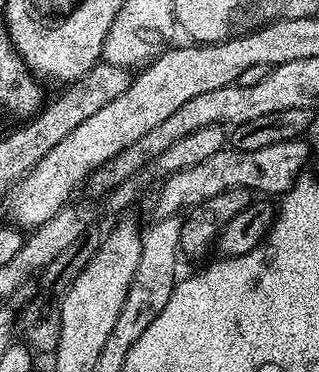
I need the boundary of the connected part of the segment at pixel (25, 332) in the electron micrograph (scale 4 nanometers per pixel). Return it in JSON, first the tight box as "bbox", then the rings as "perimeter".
{"bbox":[17,226,103,355],"perimeter":[[[92,226],[86,229],[82,236],[76,242],[76,245],[63,251],[52,265],[42,271],[43,291],[28,304],[22,311],[17,314],[17,334],[21,337],[22,345],[30,348],[32,351],[50,355],[59,343],[61,336],[61,320],[59,319],[59,302],[57,299],[66,294],[71,286],[71,281],[75,279],[75,275],[83,269],[85,264],[89,264],[89,260],[96,254],[97,248],[100,246],[103,236],[98,232],[98,227]]]}

